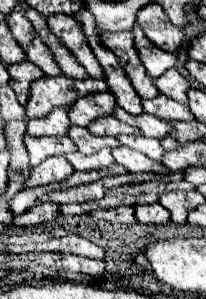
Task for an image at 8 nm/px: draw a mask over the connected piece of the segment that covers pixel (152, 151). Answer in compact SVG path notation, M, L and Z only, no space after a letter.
M120 135L118 139L122 141L122 145L126 145L126 147L130 147L130 149L136 149L136 151L148 155L148 157L154 159L154 161L162 161L162 159L164 159L166 149L162 147L162 143L160 143L158 139L150 139L150 137L144 137L144 135L140 135L140 137Z

